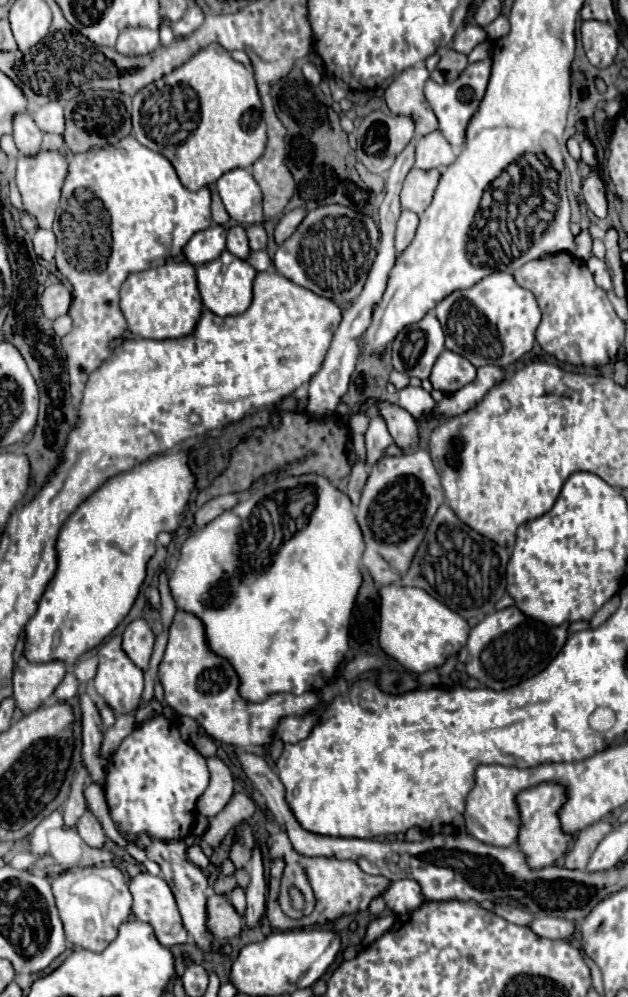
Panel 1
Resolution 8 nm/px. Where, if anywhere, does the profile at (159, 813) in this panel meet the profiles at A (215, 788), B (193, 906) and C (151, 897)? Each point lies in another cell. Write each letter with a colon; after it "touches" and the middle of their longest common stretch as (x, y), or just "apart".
A: touches (209, 779)
B: touches (150, 835)
C: apart

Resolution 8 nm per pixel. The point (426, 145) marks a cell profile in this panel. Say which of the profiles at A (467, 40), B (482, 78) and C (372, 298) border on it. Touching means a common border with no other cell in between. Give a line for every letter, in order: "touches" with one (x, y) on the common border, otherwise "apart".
A: apart
B: touches (447, 139)
C: touches (414, 151)

